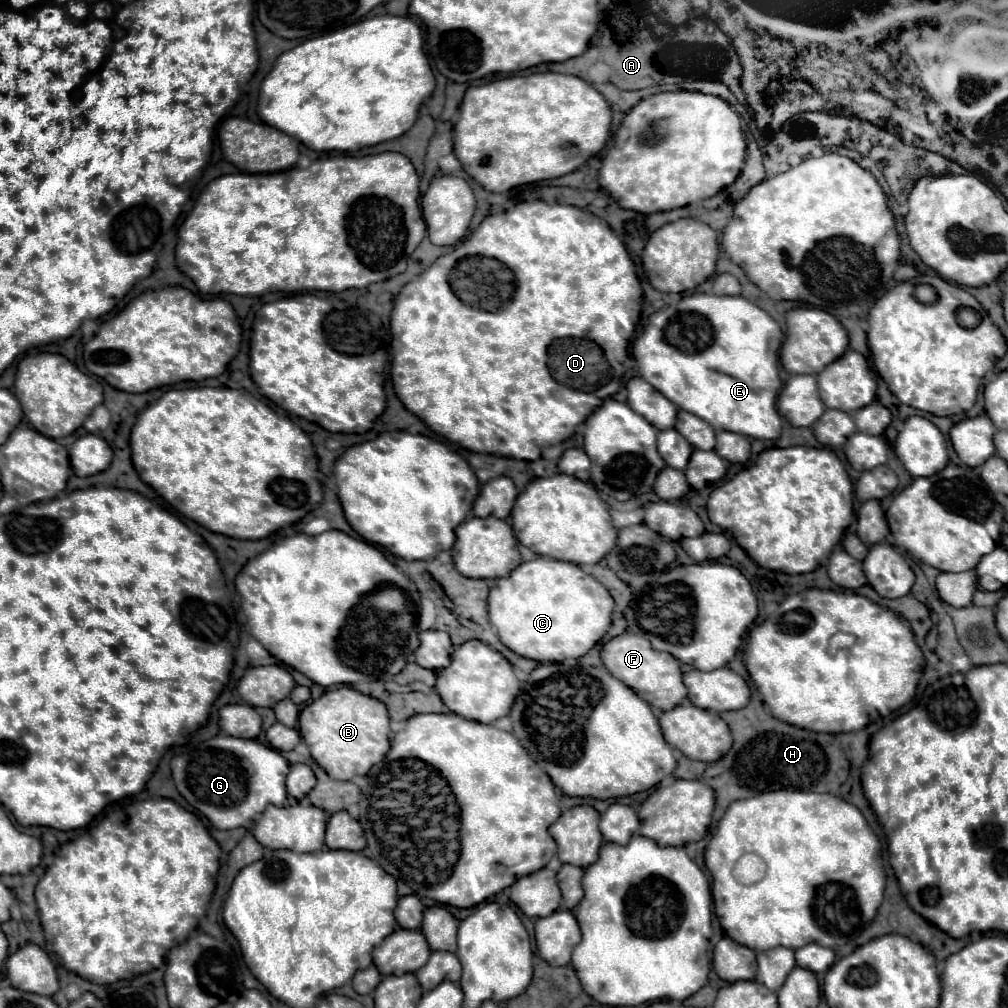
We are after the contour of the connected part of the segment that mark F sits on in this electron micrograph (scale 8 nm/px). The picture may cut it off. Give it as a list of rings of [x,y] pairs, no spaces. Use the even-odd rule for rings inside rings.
[[[623,633],[619,637],[613,637],[609,643],[603,645],[601,661],[613,677],[623,681],[629,689],[633,689],[649,705],[659,707],[663,711],[679,705],[683,701],[683,697],[687,695],[687,689],[683,687],[683,681],[681,681],[679,661],[673,655],[655,651],[651,647],[651,643],[647,643],[647,639],[643,639],[639,635]]]

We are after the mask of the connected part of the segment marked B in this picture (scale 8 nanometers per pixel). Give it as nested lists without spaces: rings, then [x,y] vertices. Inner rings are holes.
[[[353,687],[325,691],[317,701],[311,701],[299,715],[299,733],[309,745],[311,757],[339,781],[351,781],[383,759],[389,751],[389,715],[381,701],[359,693]]]

